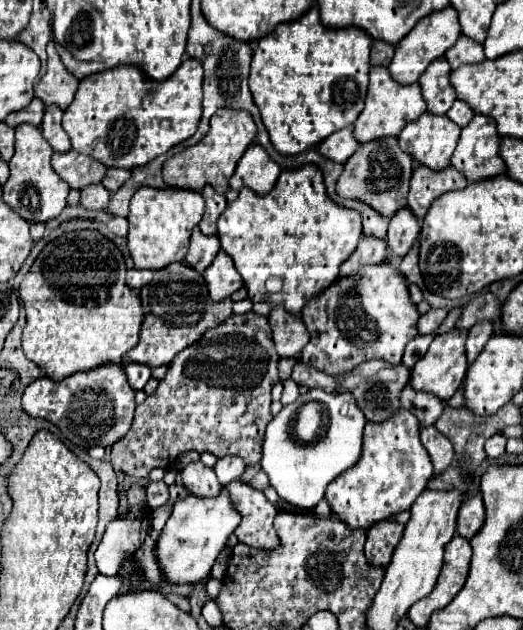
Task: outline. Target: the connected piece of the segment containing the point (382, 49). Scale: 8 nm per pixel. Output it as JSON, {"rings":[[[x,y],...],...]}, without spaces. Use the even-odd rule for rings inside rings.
{"rings":[[[374,41],[372,43],[372,53],[370,53],[370,63],[372,65],[388,67],[392,57],[394,57],[394,45],[388,45],[384,41]]]}

